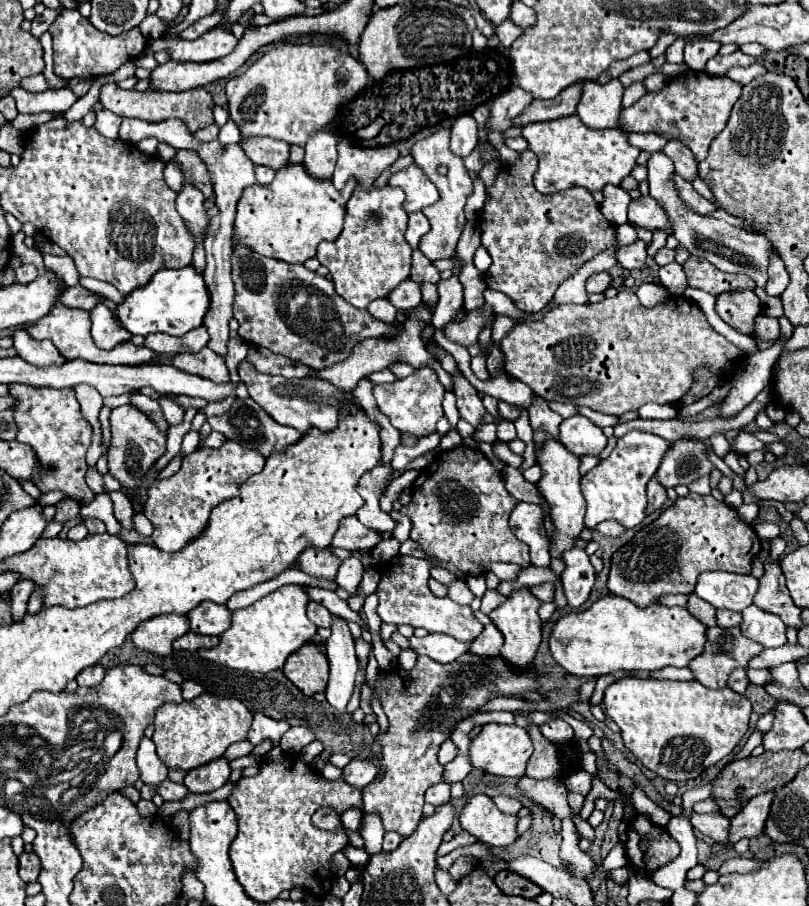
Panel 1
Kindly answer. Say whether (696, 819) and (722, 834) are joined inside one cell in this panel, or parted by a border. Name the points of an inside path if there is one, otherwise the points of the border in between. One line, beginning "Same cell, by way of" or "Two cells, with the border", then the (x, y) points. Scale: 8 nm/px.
Same cell, by way of (709, 823)

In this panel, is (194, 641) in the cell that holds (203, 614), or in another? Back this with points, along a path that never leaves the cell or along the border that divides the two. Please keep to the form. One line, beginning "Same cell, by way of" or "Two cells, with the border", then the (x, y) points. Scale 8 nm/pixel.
Two cells, with the border (190, 631), (196, 632), (197, 634), (219, 637)

